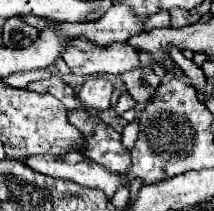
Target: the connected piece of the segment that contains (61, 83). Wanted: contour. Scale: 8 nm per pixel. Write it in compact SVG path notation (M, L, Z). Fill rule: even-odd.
M52 75L50 79L42 79L42 81L34 81L28 87L30 91L38 91L38 93L52 93L56 99L60 99L68 109L76 109L76 97L74 97L74 89L60 77Z

